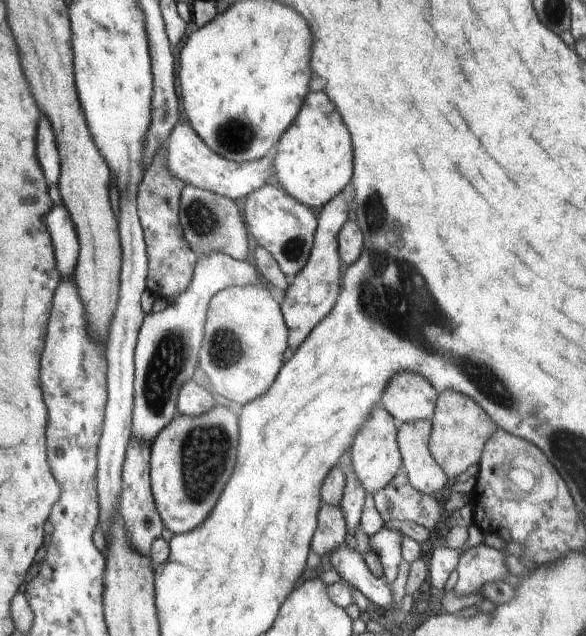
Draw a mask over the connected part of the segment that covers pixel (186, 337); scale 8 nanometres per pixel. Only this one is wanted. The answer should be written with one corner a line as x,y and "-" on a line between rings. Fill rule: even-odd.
212,252
210,255
202,254
199,256
198,263
194,269
192,285
187,291
175,298
174,303
168,305
165,310
161,312
151,311
147,314
136,350
137,378
135,381
136,403
133,420
133,441
144,440
149,444
154,443
160,432
181,415
179,410
181,391
189,381
193,380
192,373
196,371
196,363
199,362
198,349
202,345
206,311
208,311
208,303
210,303
211,297
230,286
247,286
252,284
265,284
252,260
237,260
222,252

